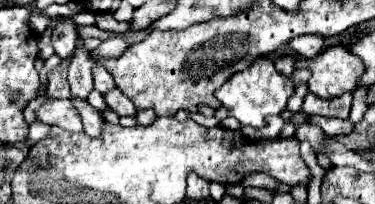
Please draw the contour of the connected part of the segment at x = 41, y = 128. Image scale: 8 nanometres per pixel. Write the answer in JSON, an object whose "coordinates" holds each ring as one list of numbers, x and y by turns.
{"coordinates":[[34,121,32,125,30,125,30,135,28,135,28,141,32,141,32,143,36,143,36,141,40,141,40,139,44,139,44,135,50,131,50,125,44,125,42,121]]}

